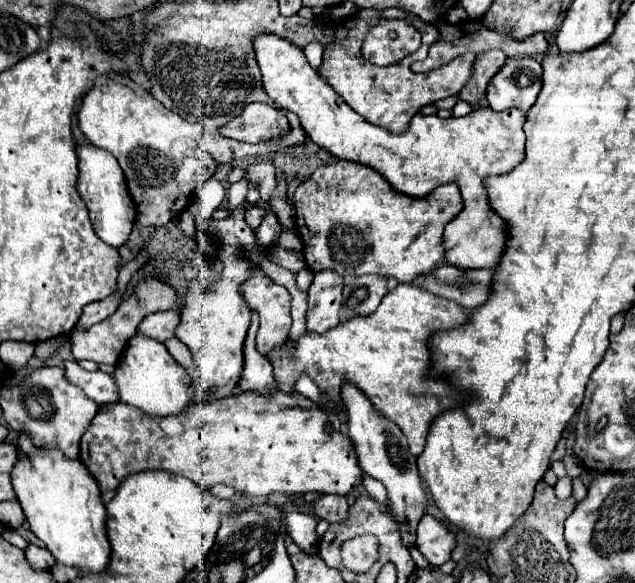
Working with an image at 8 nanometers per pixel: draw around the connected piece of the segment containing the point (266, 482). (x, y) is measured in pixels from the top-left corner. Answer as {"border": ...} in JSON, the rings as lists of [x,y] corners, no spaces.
{"border":[[[274,389],[270,395],[258,391],[240,391],[214,403],[192,403],[186,413],[176,417],[150,417],[128,403],[102,405],[80,441],[80,461],[100,485],[100,491],[114,491],[124,477],[144,469],[164,469],[196,481],[202,489],[226,483],[240,493],[268,495],[272,491],[304,495],[334,493],[348,495],[362,483],[362,469],[352,439],[340,431],[326,433],[328,411],[302,393],[284,393]]]}

